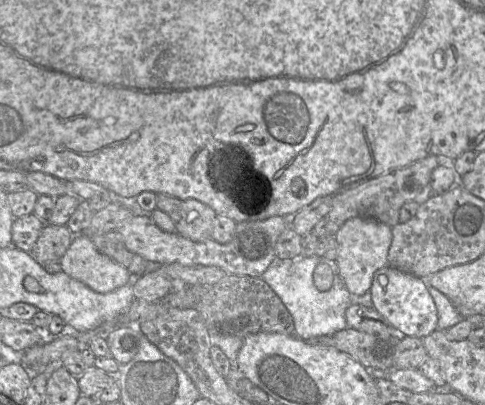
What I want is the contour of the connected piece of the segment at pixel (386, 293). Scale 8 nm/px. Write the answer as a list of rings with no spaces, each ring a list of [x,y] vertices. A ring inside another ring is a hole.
[[[386,265],[378,269],[369,289],[373,307],[394,327],[401,336],[423,338],[437,330],[438,312],[430,295],[427,282],[409,272]]]

